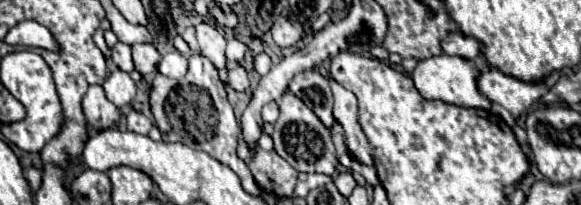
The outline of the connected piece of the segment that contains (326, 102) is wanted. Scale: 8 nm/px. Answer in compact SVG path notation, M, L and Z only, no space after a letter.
M316 68L296 74L292 84L288 84L288 92L300 98L324 122L324 126L332 124L332 90L328 78Z

